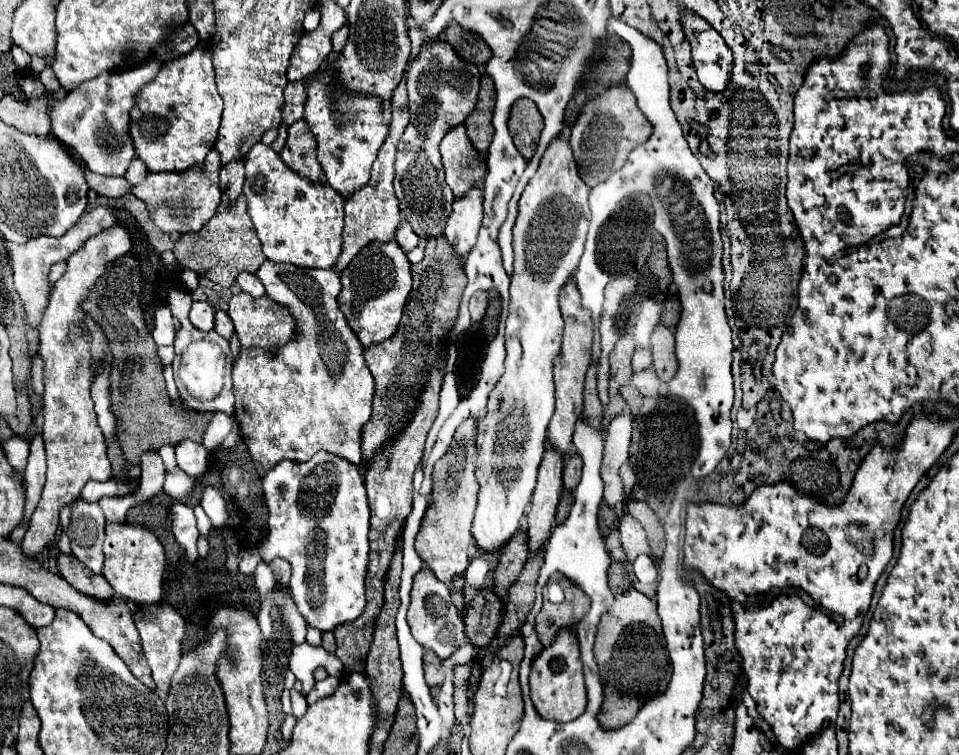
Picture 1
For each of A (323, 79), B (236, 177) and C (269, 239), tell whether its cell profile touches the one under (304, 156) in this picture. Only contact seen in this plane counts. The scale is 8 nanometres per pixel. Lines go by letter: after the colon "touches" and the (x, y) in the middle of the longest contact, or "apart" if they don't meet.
A: touches (316, 147)
B: apart
C: touches (297, 172)

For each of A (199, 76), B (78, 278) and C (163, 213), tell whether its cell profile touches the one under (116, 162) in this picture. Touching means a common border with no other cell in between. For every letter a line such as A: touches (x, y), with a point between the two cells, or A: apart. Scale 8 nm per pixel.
A: touches (132, 108)
B: apart
C: touches (101, 174)

